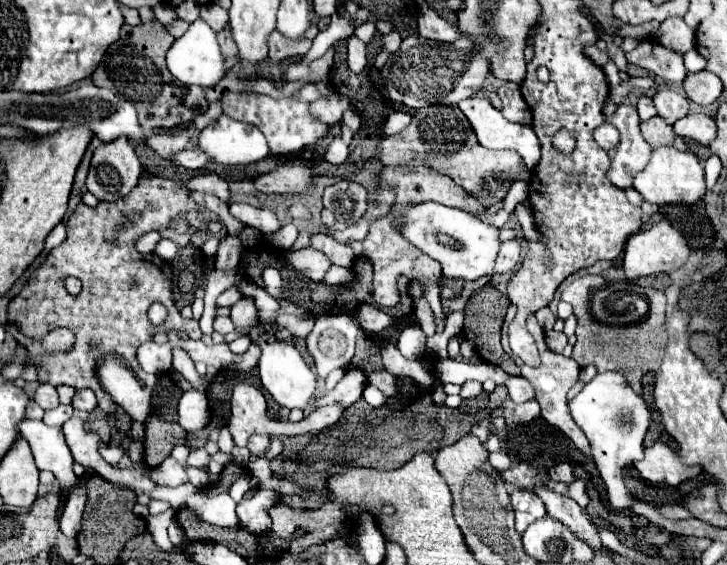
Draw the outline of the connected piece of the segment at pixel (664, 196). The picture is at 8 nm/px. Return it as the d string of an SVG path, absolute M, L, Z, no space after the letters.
M659 147L653 151L649 165L637 173L633 187L643 195L645 201L655 205L669 205L669 203L687 203L693 205L705 195L705 171L699 159L691 151L677 151L675 147Z

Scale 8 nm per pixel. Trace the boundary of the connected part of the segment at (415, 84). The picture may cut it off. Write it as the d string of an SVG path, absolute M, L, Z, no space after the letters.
M409 35L381 67L389 99L403 103L409 109L421 109L425 105L457 105L459 101L473 97L483 87L487 75L489 61L473 55L473 43L467 37L453 43L437 43L421 39L419 35Z

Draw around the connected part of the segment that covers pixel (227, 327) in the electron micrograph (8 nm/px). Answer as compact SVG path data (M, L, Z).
M217 315L215 321L213 321L213 327L215 327L215 331L221 333L221 335L227 335L227 333L231 333L231 331L235 329L235 327L233 327L233 321L231 321L227 315Z

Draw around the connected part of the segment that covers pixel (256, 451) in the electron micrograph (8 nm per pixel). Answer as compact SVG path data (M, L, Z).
M251 435L247 447L249 447L249 451L253 455L263 455L267 451L267 447L269 447L269 437L265 437L265 435Z

